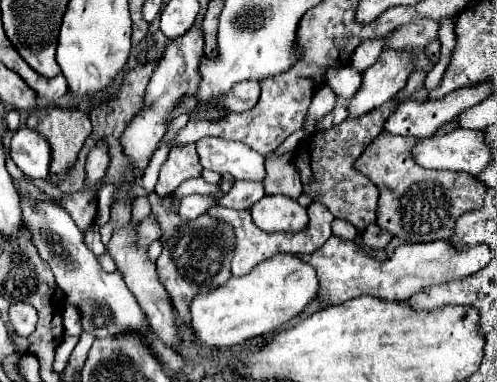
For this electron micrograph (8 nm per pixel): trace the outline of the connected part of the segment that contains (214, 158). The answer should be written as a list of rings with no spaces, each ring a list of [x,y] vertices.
[[[200,138],[196,142],[202,168],[214,170],[224,176],[230,174],[236,180],[264,180],[264,156],[254,152],[242,142],[222,138]]]

